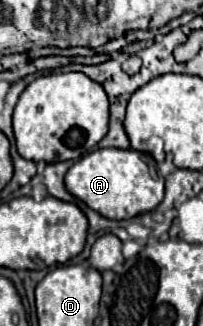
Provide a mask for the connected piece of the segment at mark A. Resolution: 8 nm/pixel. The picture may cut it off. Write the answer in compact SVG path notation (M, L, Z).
M97 149L67 171L65 183L73 197L113 221L139 217L163 201L163 175L159 173L157 161L133 149Z

